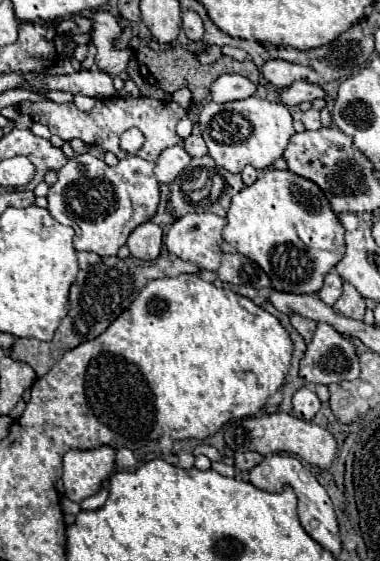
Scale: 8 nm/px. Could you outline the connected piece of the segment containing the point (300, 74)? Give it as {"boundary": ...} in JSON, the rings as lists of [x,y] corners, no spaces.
{"boundary":[[[267,60],[263,64],[261,72],[263,72],[265,80],[269,80],[273,86],[287,88],[295,80],[307,80],[311,68],[301,66],[301,64],[293,64],[293,62],[287,62],[287,60]]]}

